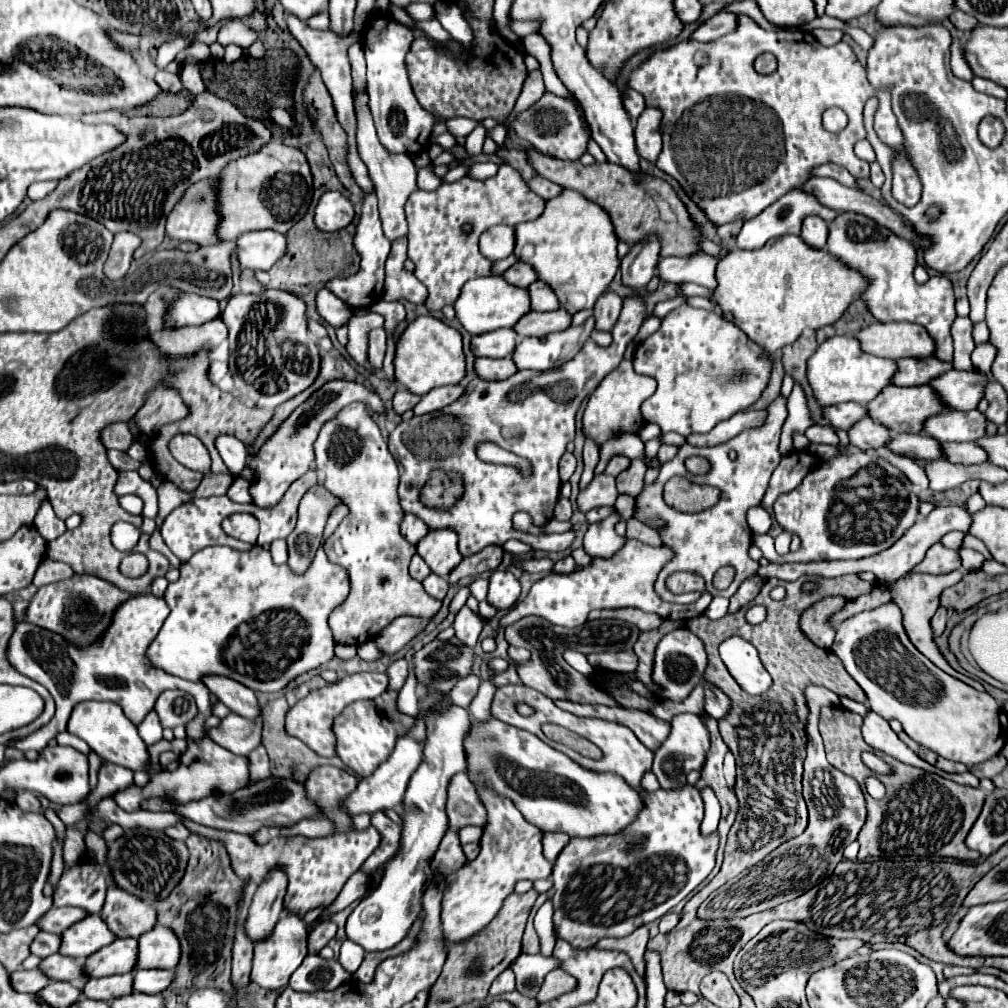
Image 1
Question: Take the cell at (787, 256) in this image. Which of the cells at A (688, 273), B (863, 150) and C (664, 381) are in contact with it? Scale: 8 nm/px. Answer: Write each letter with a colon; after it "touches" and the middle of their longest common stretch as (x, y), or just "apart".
A: touches (715, 274)
B: apart
C: touches (742, 330)

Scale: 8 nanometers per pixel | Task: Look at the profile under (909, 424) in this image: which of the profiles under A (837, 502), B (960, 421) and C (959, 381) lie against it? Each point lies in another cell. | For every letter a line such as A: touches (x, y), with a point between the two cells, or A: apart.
A: apart
B: touches (933, 415)
C: touches (940, 397)

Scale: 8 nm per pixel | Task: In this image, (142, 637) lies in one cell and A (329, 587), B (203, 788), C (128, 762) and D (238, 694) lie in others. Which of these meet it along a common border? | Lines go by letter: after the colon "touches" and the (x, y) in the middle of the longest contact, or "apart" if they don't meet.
A: touches (155, 638)
B: touches (196, 738)
C: touches (101, 700)
D: touches (206, 686)

